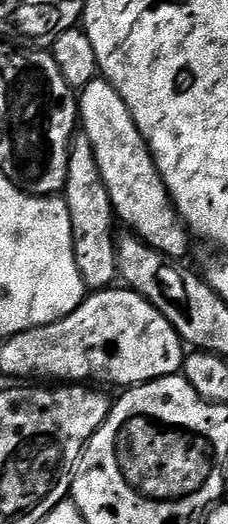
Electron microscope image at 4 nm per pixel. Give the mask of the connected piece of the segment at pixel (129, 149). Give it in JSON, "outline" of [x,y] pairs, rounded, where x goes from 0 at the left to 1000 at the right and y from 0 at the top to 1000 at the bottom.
{"outline":[[[434,145],[351,174],[342,216],[355,246],[386,260],[386,267],[404,267],[404,290],[421,290],[421,313],[439,313],[439,336],[456,336],[456,351],[474,359],[482,385],[500,391],[513,422],[531,429],[539,424],[566,445],[618,454],[671,477],[697,477],[750,496],[798,496],[798,490],[833,477],[838,448],[781,410],[763,384],[746,380],[746,370],[728,365],[728,353],[684,321],[658,284],[640,281],[632,260],[579,229],[579,214],[561,214],[561,198],[544,198],[544,191],[500,174],[482,156]]]}

